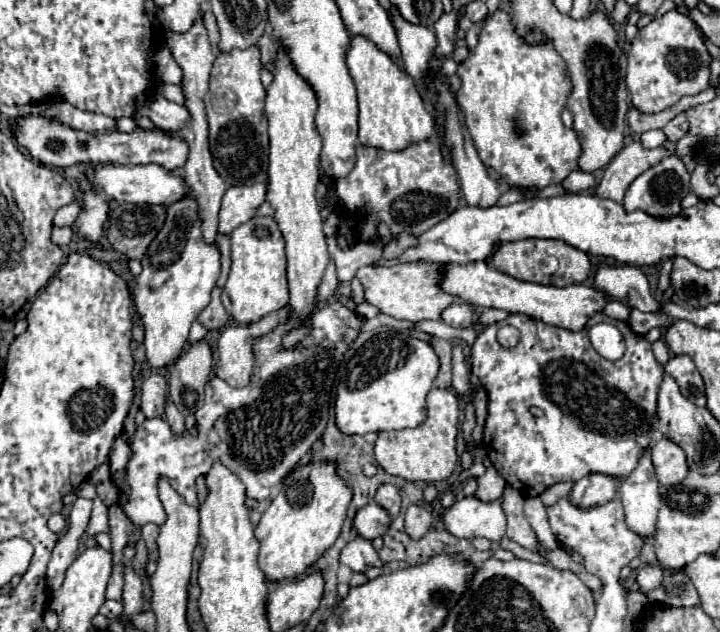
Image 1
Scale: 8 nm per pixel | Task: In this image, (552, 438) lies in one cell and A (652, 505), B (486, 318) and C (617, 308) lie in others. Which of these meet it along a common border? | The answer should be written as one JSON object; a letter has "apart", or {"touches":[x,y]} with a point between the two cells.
{"A":{"touches":[637,462]},"B":{"touches":[492,323]},"C":{"touches":[614,318]}}

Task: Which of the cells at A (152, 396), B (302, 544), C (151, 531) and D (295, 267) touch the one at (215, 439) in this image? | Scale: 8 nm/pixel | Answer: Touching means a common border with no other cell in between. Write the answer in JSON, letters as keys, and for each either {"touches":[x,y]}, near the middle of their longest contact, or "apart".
{"A":{"touches":[154,417]},"B":{"touches":[281,483]},"C":{"touches":[152,523]},"D":{"touches":[305,317]}}

